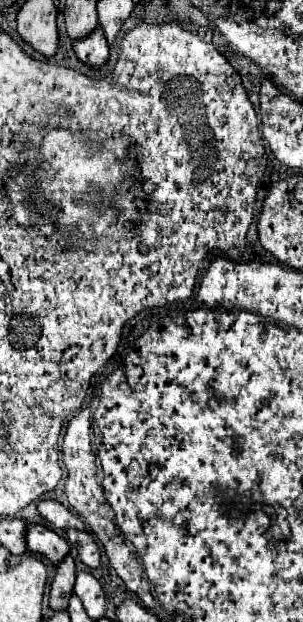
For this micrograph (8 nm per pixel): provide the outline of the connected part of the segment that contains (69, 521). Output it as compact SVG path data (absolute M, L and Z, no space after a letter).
M42 500L38 504L38 512L44 520L48 520L52 526L60 528L60 530L68 530L68 528L78 528L84 530L84 522L74 516L68 508L64 508L60 502L54 500Z

